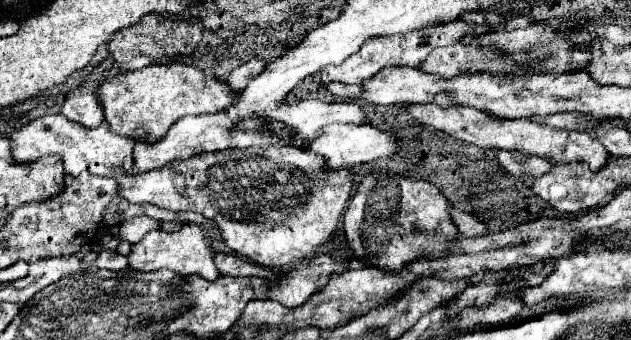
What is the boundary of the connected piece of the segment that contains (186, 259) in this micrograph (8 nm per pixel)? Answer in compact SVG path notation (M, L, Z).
M193 223L183 225L175 233L151 231L139 243L131 245L131 253L127 255L129 267L137 269L137 271L169 269L175 275L179 275L181 279L189 279L191 275L201 275L201 277L205 277L209 281L219 277L217 267L213 263L213 257L215 257L215 249L213 249L213 245L209 241L209 235L199 225L193 225Z

